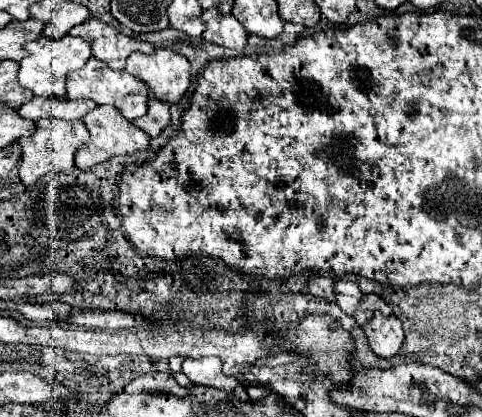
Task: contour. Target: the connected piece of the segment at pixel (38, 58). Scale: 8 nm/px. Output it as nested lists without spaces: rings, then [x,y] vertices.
[[[41,35],[37,41],[31,41],[25,45],[27,49],[27,57],[19,61],[21,69],[19,69],[19,83],[23,87],[27,87],[29,91],[33,91],[35,95],[43,95],[43,97],[57,97],[57,99],[65,99],[65,79],[69,73],[79,71],[85,67],[85,63],[91,57],[91,47],[85,39],[79,37],[71,37],[65,35],[63,39],[47,39],[45,35]]]

